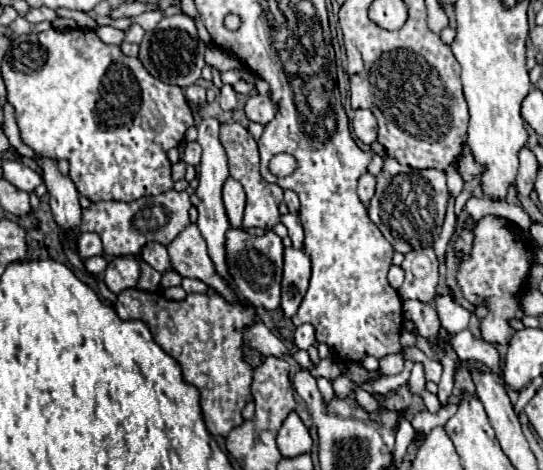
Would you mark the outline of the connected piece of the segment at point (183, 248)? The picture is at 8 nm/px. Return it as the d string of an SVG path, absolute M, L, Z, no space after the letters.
M190 223L170 245L168 245L168 255L174 265L174 269L182 277L192 277L204 281L210 289L220 293L228 303L234 303L238 299L236 291L220 277L212 265L212 259L208 257L206 251L206 241L200 233L200 229Z

